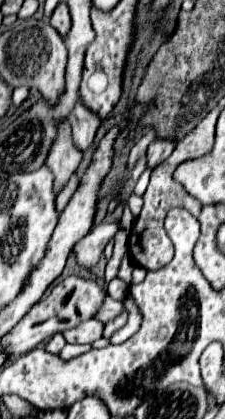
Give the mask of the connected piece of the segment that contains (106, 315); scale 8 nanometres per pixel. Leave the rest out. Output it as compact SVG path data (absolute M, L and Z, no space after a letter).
M105 299L105 305L101 307L101 311L95 315L95 319L107 323L107 321L113 321L119 313L123 311L123 301L115 301L115 299Z

